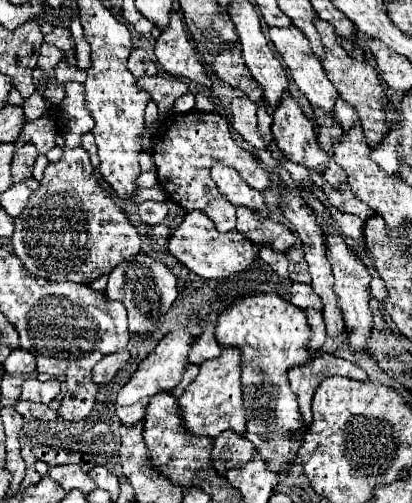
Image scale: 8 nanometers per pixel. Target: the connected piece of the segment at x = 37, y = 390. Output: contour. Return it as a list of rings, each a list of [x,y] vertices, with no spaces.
[[[26,379],[22,383],[20,399],[36,401],[36,403],[50,403],[60,393],[58,381],[38,381],[38,379]]]

